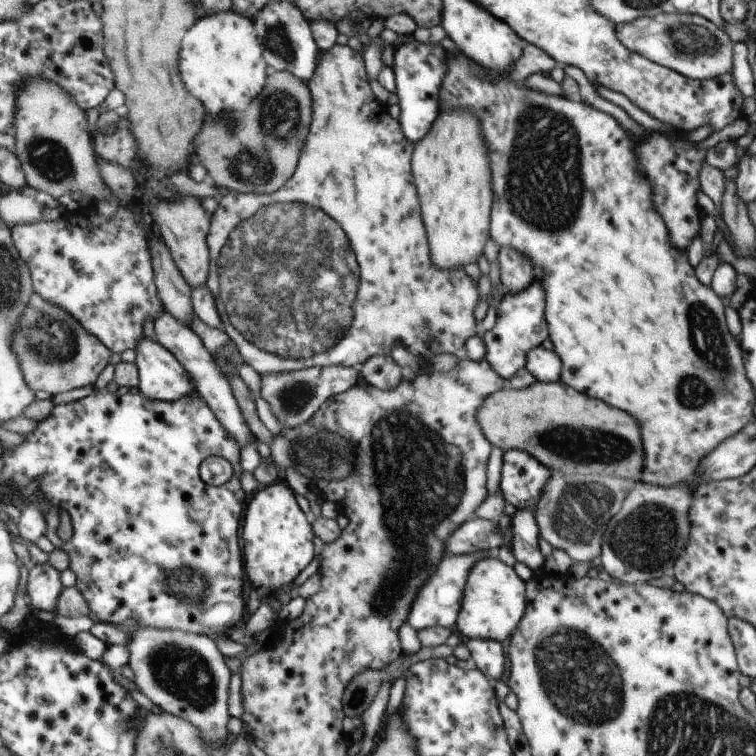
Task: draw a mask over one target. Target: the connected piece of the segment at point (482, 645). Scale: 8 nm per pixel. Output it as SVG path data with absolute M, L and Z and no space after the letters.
M464 640L470 654L470 665L484 672L491 680L499 680L503 673L503 650L500 642L492 640Z

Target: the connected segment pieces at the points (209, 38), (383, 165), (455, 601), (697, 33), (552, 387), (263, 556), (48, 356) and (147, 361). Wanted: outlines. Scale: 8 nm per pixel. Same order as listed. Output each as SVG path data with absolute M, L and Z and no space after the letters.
M234 9L201 18L193 26L193 32L185 36L181 50L181 76L185 76L189 92L205 104L209 112L209 116L205 116L207 122L215 120L225 110L246 111L251 100L266 86L268 71L269 67L261 56L260 34L255 20Z
M335 44L329 50L321 51L320 62L317 63L315 74L312 75L307 86L311 92L311 126L309 126L305 144L301 148L293 176L288 178L279 190L269 194L225 191L217 199L218 207L213 212L212 227L209 229L208 236L211 276L207 278L205 284L215 296L215 304L218 304L218 311L223 320L223 329L238 348L243 362L261 374L293 372L293 370L303 370L303 368L313 366L360 366L373 355L389 355L391 348L396 345L405 348L418 360L428 360L435 354L455 354L455 350L459 350L469 336L475 335L476 320L473 310L479 298L478 282L469 278L463 268L439 270L431 260L426 232L421 224L416 190L411 184L413 177L410 173L410 158L415 144L405 140L397 122L389 118L385 114L385 108L375 100L375 96L371 94L367 86L361 56L355 50L351 50L348 45Z
M477 550L477 552L463 555L445 554L437 565L436 571L433 572L428 580L425 580L424 584L421 584L421 588L419 588L419 592L417 592L417 596L415 596L415 600L411 602L406 618L407 622L409 622L409 626L416 631L427 627L451 629L452 625L456 622L459 612L463 588L465 588L465 583L467 582L469 568L471 568L477 560L487 558L487 556L491 555L491 552L485 552L485 550Z
M681 13L641 17L632 23L616 24L616 36L629 52L644 56L655 64L673 69L695 80L713 80L731 70L731 40L705 17Z
M560 380L554 383L535 381L522 389L505 387L485 399L477 414L484 435L495 448L515 449L535 457L545 468L573 474L619 476L625 480L639 481L644 466L643 431L639 424L625 412L605 404L605 401L577 392Z
M280 480L261 486L250 495L242 535L245 537L245 568L249 572L246 578L250 580L251 586L265 593L287 585L311 562L311 526L299 510L293 492Z
M33 292L25 308L19 330L13 336L12 347L21 360L27 384L35 392L41 392L41 396L55 396L95 384L101 372L109 366L112 354L97 336L85 330L77 316L71 316L65 309L51 304L37 292Z
M143 336L140 344L135 348L136 364L140 372L140 392L153 400L181 400L196 392L193 376L185 370L184 364L159 340L151 340Z

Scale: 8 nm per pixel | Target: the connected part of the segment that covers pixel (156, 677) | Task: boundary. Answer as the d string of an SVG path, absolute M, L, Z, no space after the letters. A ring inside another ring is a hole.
M139 627L131 633L131 644L128 644L131 658L129 666L135 671L134 682L139 690L148 696L164 712L175 714L201 728L201 738L209 746L223 746L229 738L229 688L231 688L231 670L225 662L225 656L217 648L216 639L185 632L157 627Z

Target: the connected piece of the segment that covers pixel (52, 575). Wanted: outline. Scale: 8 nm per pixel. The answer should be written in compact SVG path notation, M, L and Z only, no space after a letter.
M49 562L35 565L29 571L26 586L32 606L57 615L55 608L64 589L60 570Z

